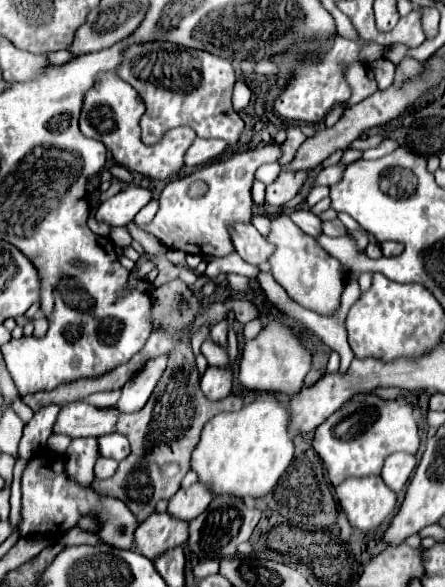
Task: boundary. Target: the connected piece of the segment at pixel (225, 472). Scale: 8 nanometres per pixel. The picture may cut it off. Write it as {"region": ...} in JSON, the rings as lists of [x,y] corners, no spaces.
{"region":[[[268,395],[254,399],[252,405],[244,405],[236,413],[220,413],[202,431],[200,443],[192,453],[192,471],[214,495],[264,497],[274,489],[294,457],[294,443],[286,427],[286,407]]]}

